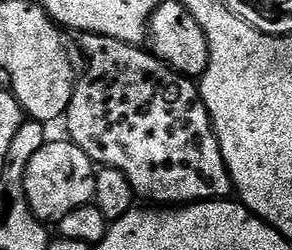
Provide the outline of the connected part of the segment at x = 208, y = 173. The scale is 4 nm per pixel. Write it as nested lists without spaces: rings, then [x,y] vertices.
[[[80,34],[79,39],[79,59],[83,62],[81,67],[81,81],[75,84],[75,97],[71,101],[71,108],[65,116],[67,131],[70,142],[76,143],[91,158],[92,163],[100,168],[112,167],[125,177],[129,177],[129,185],[135,190],[136,196],[140,200],[152,199],[155,205],[186,205],[188,203],[206,203],[208,201],[223,201],[228,198],[227,194],[232,194],[233,184],[231,175],[227,172],[227,166],[223,160],[223,154],[219,148],[219,138],[215,132],[215,126],[211,124],[209,109],[205,109],[205,101],[199,95],[199,88],[194,78],[181,75],[174,71],[172,67],[166,67],[156,55],[152,55],[150,50],[140,49],[133,43],[122,43],[113,37],[104,35]]]

